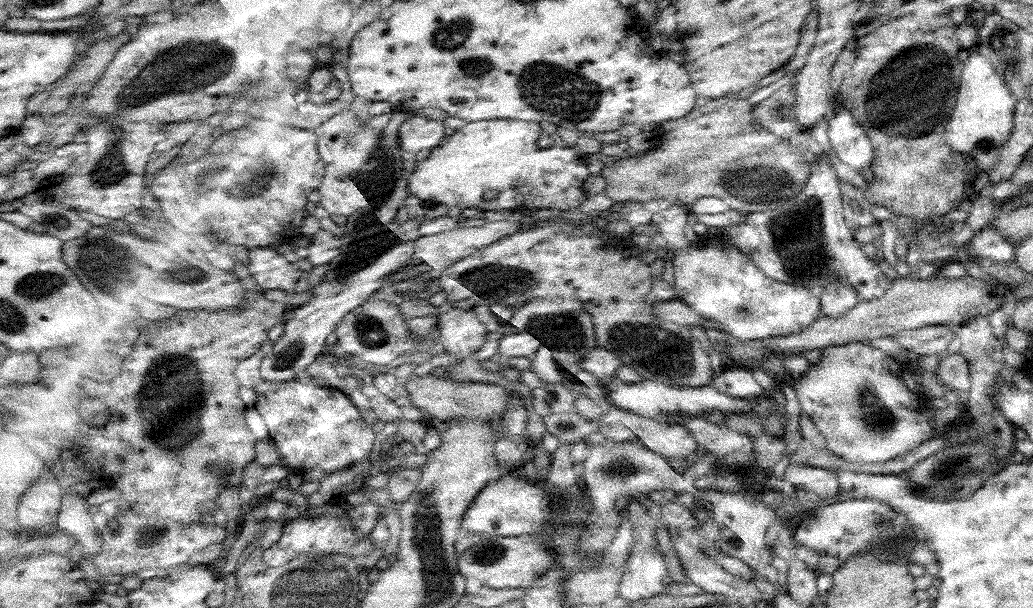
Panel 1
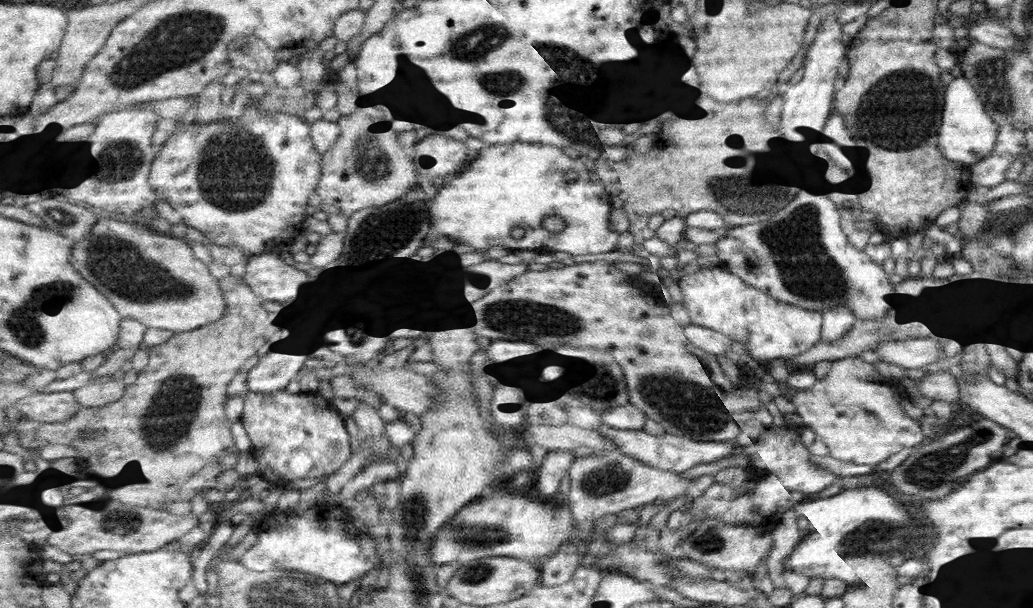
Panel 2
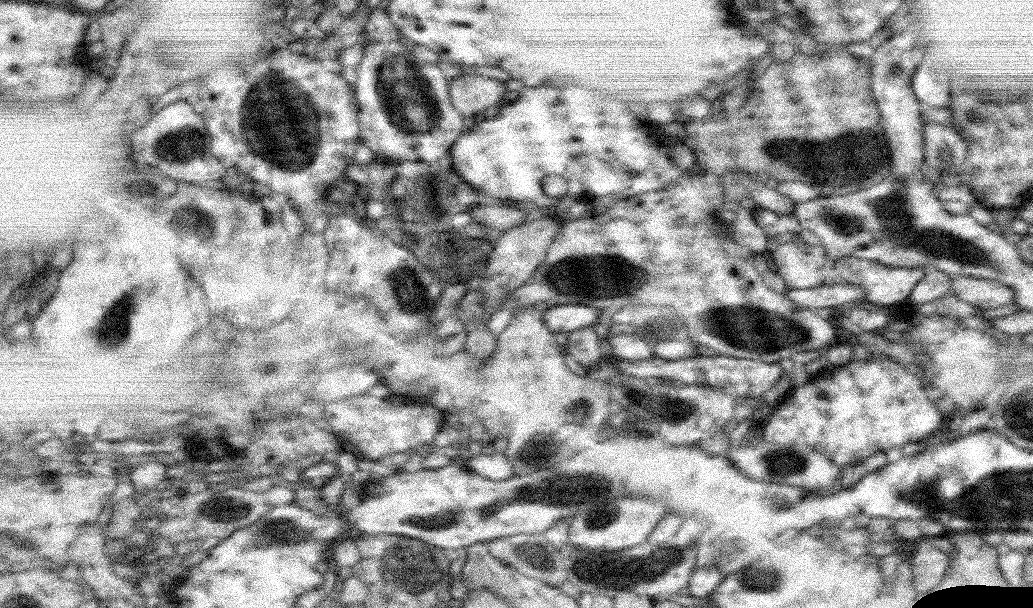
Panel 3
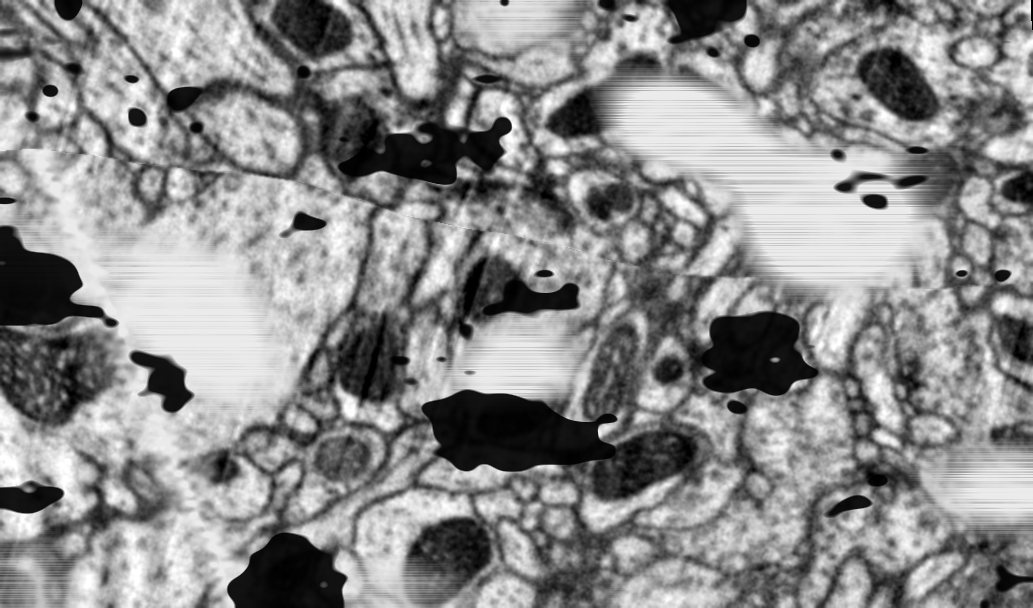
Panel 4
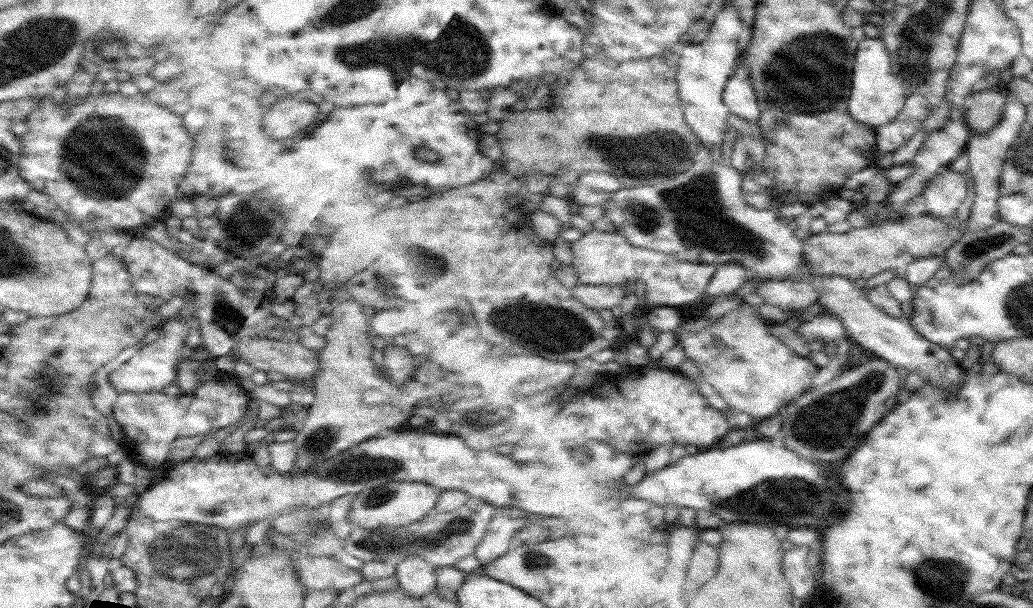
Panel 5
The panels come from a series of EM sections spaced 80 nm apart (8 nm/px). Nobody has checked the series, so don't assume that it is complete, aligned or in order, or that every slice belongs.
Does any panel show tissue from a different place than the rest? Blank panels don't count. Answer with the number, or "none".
4

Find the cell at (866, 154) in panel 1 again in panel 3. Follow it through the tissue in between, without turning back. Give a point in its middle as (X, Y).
(931, 83)

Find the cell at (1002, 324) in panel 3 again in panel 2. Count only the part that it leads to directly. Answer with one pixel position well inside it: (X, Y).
(943, 386)

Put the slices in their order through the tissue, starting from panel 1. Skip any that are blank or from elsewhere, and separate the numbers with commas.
1, 2, 5, 3

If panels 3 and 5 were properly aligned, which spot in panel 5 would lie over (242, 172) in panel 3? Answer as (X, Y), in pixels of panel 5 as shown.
(46, 195)

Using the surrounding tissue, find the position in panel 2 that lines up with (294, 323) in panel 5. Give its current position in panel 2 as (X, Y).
(395, 348)

